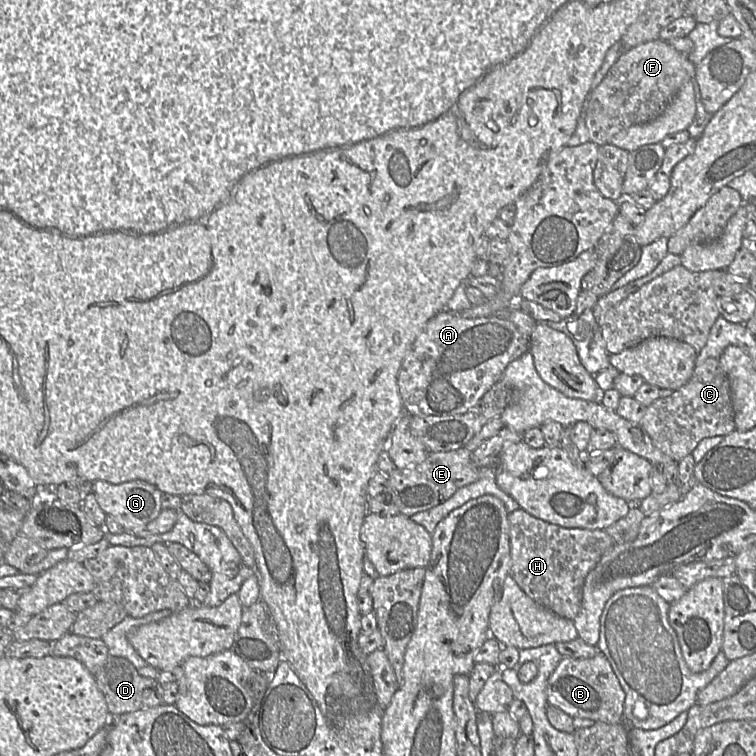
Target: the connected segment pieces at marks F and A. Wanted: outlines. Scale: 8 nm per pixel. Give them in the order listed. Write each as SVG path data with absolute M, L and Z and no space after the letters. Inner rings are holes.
M662 39L648 41L623 51L593 92L586 107L585 125L590 141L599 147L610 144L611 139L620 131L654 120L664 112L683 84L694 81L695 71L696 66L687 55L680 53Z
M444 309L432 317L407 351L397 377L405 414L464 414L501 379L506 366L529 349L527 340L504 316L465 318Z

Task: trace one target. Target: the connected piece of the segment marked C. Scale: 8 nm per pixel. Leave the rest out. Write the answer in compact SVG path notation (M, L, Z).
M708 358L702 364L695 366L690 379L681 388L673 391L667 397L660 397L646 407L645 414L639 422L647 432L652 443L675 462L691 454L698 443L707 437L725 437L736 430L732 394L727 375L719 364L718 358Z

